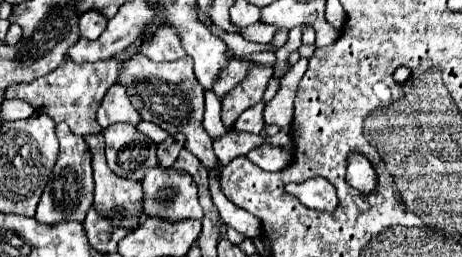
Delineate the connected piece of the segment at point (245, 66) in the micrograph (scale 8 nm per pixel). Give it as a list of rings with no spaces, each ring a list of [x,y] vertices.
[[[231,58],[231,62],[227,64],[227,70],[219,76],[219,82],[215,82],[215,94],[225,96],[227,94],[225,88],[233,88],[233,86],[241,84],[245,80],[245,74],[251,70],[251,66],[253,64],[247,60]]]

